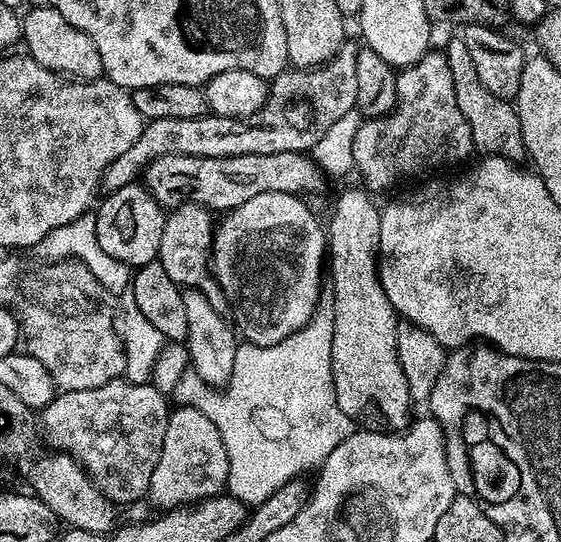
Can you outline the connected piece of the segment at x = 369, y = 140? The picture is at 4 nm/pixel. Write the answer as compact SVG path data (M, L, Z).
M429 51L415 65L396 72L394 109L385 117L364 120L353 139L354 168L363 176L362 184L368 190L391 189L414 173L470 162L471 153L476 152L473 131L469 131L461 107L457 107L447 54L435 52Z

